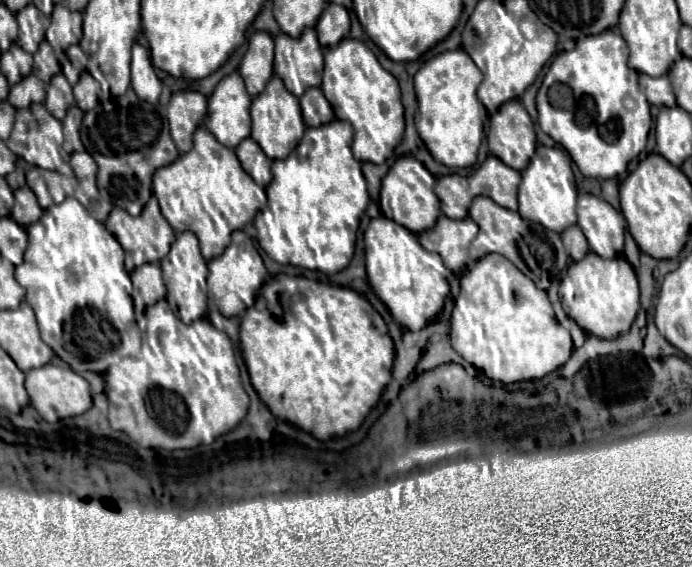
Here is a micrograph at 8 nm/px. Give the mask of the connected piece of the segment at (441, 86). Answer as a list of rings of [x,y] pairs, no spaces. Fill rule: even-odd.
[[[464,50],[442,52],[416,72],[414,89],[418,109],[415,126],[423,145],[426,144],[426,152],[435,162],[450,168],[468,168],[476,162],[487,119],[486,109],[476,96],[480,82],[482,72]]]

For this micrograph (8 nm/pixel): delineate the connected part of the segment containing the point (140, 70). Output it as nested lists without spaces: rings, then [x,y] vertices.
[[[134,44],[131,51],[131,88],[138,94],[140,100],[150,100],[152,104],[158,102],[162,84],[154,72],[154,66],[150,62],[148,52],[140,46]]]

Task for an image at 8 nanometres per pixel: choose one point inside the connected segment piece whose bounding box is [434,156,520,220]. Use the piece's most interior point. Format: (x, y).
(493, 179)

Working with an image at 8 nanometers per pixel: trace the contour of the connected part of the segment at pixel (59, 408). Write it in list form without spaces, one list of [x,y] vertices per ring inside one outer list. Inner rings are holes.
[[[46,364],[42,368],[30,370],[26,374],[26,390],[28,390],[28,396],[30,396],[30,404],[36,408],[36,412],[46,422],[56,422],[56,420],[62,420],[62,418],[84,414],[92,406],[90,384],[68,366]]]

